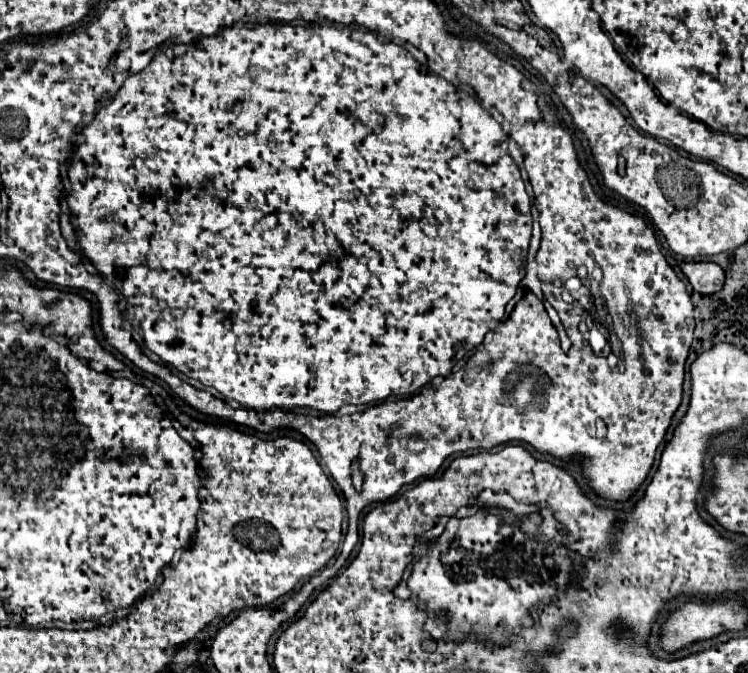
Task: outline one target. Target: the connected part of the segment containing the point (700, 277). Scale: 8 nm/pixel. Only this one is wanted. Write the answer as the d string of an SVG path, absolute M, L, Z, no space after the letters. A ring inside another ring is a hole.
M681 263L681 271L689 279L693 291L701 295L717 293L725 283L725 273L717 263Z

